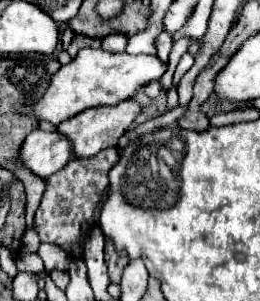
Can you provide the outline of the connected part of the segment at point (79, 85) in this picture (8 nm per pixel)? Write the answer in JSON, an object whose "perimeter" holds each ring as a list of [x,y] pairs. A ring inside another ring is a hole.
{"perimeter":[[[80,49],[78,55],[64,67],[60,67],[46,93],[36,103],[26,103],[20,107],[22,115],[36,117],[40,121],[48,121],[58,127],[62,121],[74,117],[78,113],[92,107],[112,106],[122,103],[136,95],[136,91],[150,83],[158,81],[166,73],[166,63],[158,57],[142,57],[128,53],[110,53],[104,49]],[[100,95],[100,101],[98,101]]]}

